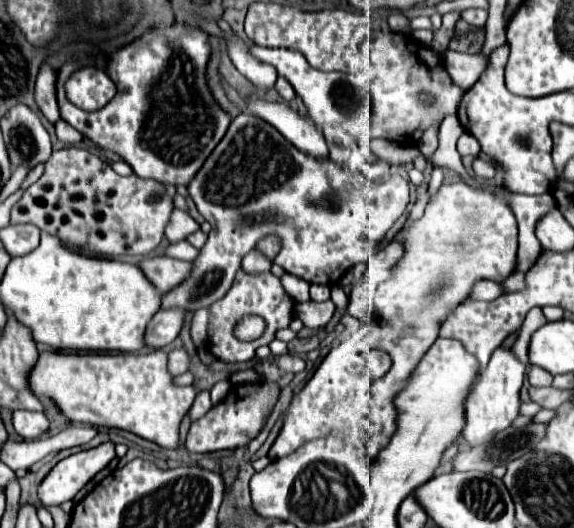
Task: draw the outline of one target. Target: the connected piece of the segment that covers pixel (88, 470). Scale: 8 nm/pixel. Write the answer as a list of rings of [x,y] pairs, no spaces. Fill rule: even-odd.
[[[104,442],[96,448],[82,450],[60,460],[38,486],[42,504],[64,504],[66,500],[72,500],[100,470],[112,462],[114,456],[114,442]]]

